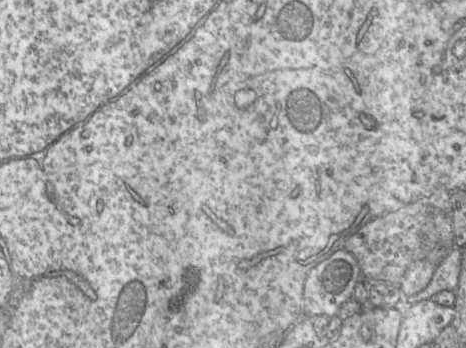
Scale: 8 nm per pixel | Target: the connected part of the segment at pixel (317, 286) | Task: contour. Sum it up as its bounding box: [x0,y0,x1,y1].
[303,245,361,317]

